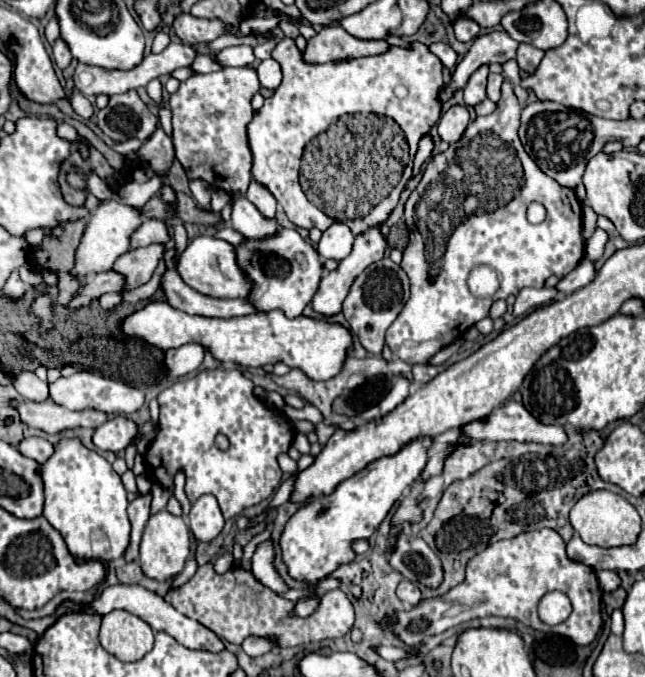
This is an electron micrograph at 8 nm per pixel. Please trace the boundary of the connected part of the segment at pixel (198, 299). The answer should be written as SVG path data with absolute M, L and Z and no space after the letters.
M173 249L165 255L167 271L163 273L163 279L161 279L161 287L171 307L185 311L189 315L219 317L219 319L231 319L231 317L257 313L253 303L249 303L247 299L215 299L209 295L201 295L199 291L193 291L171 267L171 259L173 259Z

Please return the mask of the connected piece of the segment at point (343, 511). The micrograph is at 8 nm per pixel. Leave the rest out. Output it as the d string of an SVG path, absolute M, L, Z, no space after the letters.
M423 437L409 441L395 455L387 455L375 459L365 469L355 473L337 485L331 495L317 497L305 503L285 525L281 535L283 561L289 567L291 577L317 583L339 565L355 559L351 543L355 539L371 537L373 531L387 517L389 509L407 489L421 477L427 463L427 447L423 445Z

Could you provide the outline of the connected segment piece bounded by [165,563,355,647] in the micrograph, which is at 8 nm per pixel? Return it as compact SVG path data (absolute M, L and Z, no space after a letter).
M213 563L197 567L195 577L179 589L173 589L165 595L165 601L171 603L179 613L203 623L207 629L215 631L221 639L229 643L241 643L245 637L263 637L273 639L277 647L295 647L307 645L311 641L343 637L351 631L355 615L353 605L341 589L327 591L317 605L313 615L301 619L293 615L293 601L283 599L263 583L259 583L251 571L241 565L233 565L227 573L219 575L213 569Z

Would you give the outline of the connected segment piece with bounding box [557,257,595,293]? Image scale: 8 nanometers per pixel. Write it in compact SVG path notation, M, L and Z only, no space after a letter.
M583 257L581 263L569 275L563 277L563 281L557 285L557 289L563 293L573 293L573 291L589 285L593 279L595 279L595 267L587 257Z

